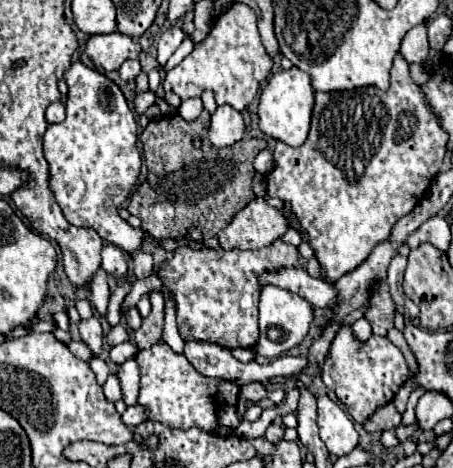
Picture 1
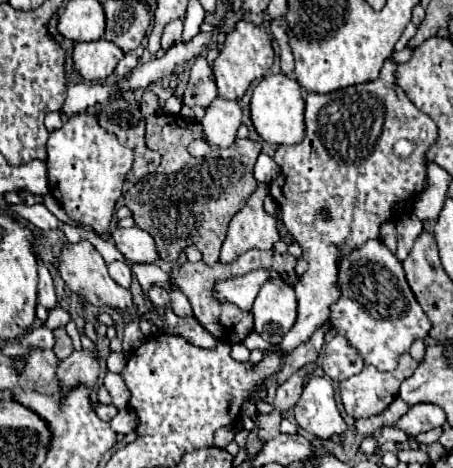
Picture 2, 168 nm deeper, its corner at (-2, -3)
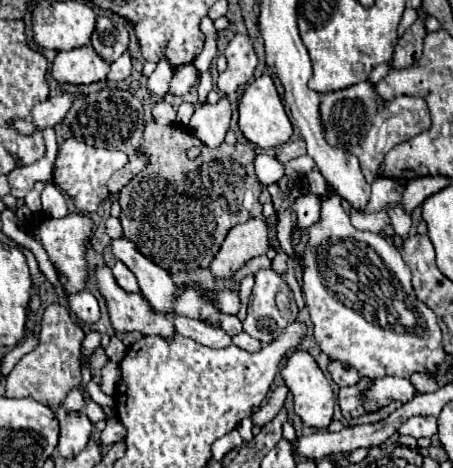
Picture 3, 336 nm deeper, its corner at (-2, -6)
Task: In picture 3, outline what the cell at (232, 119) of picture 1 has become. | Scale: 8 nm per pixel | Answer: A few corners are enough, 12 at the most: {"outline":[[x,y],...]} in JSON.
{"outline":[[228,98],[198,106],[190,132],[206,146],[220,146],[232,118]]}

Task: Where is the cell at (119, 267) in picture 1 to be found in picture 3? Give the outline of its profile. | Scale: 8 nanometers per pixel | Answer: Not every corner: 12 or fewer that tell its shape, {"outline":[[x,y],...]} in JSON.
{"outline":[[122,262],[112,268],[126,292],[138,292],[138,282]]}

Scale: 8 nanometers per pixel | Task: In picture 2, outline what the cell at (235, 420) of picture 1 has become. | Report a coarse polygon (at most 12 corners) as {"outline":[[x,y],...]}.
{"outline":[[233,427],[218,429],[214,446],[225,449],[234,439]]}

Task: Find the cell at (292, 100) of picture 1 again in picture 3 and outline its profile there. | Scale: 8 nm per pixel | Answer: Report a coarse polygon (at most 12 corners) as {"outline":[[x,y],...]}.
{"outline":[[268,74],[244,92],[242,134],[260,148],[290,140],[292,122]]}

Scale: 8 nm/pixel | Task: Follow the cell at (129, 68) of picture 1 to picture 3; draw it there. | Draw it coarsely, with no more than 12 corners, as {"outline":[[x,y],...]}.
{"outline":[[126,52],[112,62],[108,80],[124,82],[132,62]]}

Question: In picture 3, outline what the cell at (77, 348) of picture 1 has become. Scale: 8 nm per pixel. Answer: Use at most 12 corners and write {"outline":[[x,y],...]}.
{"outline":[[64,304],[6,376],[8,398],[58,406],[82,382],[84,332]]}

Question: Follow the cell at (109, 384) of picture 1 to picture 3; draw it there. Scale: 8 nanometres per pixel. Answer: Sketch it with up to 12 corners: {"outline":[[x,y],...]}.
{"outline":[[88,400],[86,414],[90,422],[106,418],[102,406]]}

